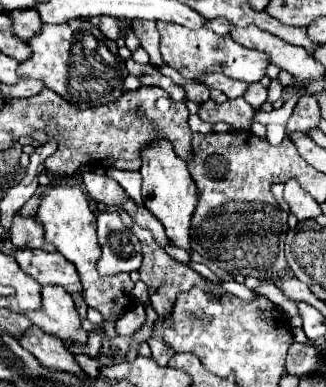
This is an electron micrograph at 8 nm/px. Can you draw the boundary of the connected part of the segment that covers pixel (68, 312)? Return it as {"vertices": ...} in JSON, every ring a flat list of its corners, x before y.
{"vertices":[[43,286,41,308,23,312,23,316,27,316,33,326,61,340,65,338,71,338,75,342,87,340,87,332,81,328,81,318,75,310,73,298,67,294,67,290,59,286]]}

